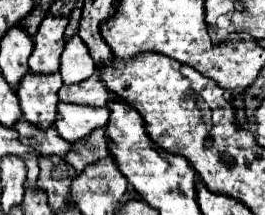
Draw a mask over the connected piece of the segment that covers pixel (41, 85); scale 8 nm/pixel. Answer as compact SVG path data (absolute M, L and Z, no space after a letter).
M24 75L24 79L16 87L16 95L20 99L22 115L26 121L38 125L40 129L52 127L56 119L58 105L58 89L62 87L62 77L54 75Z

